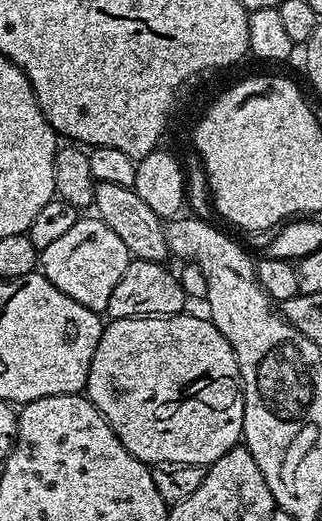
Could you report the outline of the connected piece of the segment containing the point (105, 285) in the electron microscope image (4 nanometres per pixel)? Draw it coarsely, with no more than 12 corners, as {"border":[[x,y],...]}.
{"border":[[83,216],[40,251],[40,272],[105,314],[131,256],[116,231]]}

